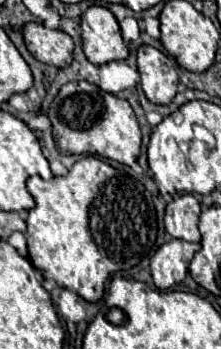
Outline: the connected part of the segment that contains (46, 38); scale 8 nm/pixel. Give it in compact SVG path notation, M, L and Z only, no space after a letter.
M29 22L23 28L27 50L43 64L65 68L73 60L73 38L63 30L49 30L43 24Z

